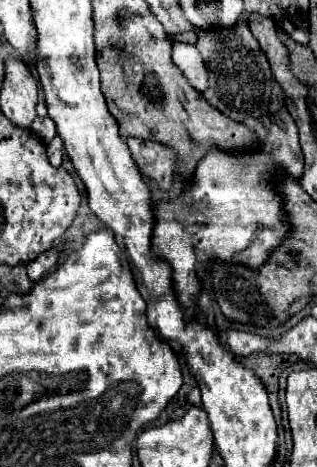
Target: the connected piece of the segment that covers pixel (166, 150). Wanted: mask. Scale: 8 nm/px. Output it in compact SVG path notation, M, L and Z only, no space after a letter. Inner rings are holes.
M128 137L126 145L130 147L132 159L136 161L138 171L144 177L150 177L152 181L158 183L160 189L168 191L172 185L174 177L174 167L176 167L176 151L170 147L164 147L158 141L142 141L136 137Z

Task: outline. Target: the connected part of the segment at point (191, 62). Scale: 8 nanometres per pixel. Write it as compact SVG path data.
M174 43L172 45L172 63L184 73L184 77L190 81L190 85L196 91L202 93L208 87L208 71L194 45Z

